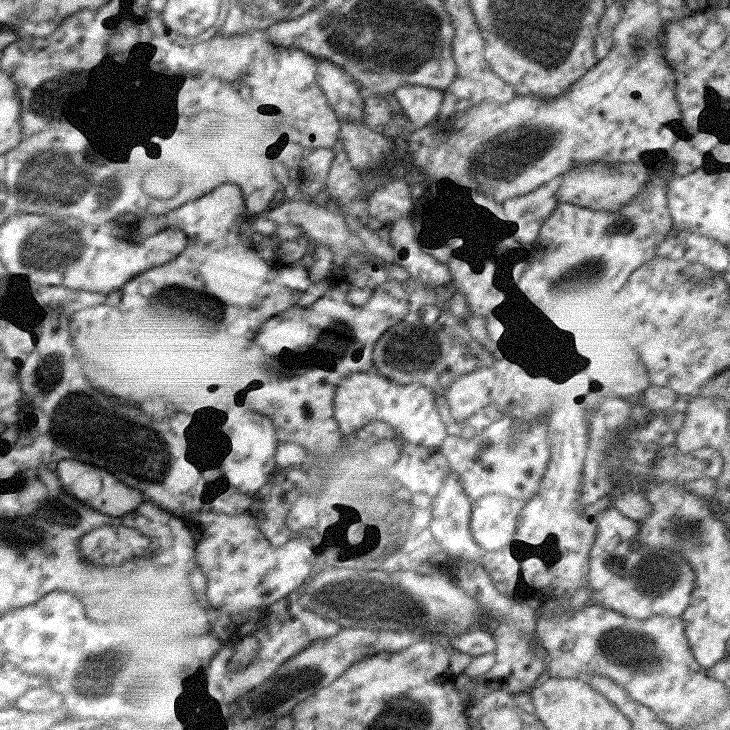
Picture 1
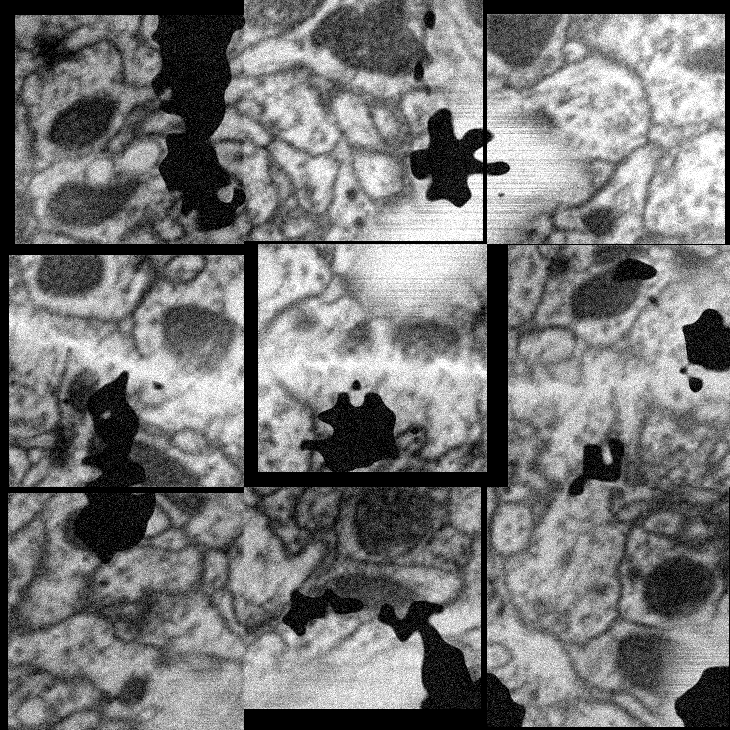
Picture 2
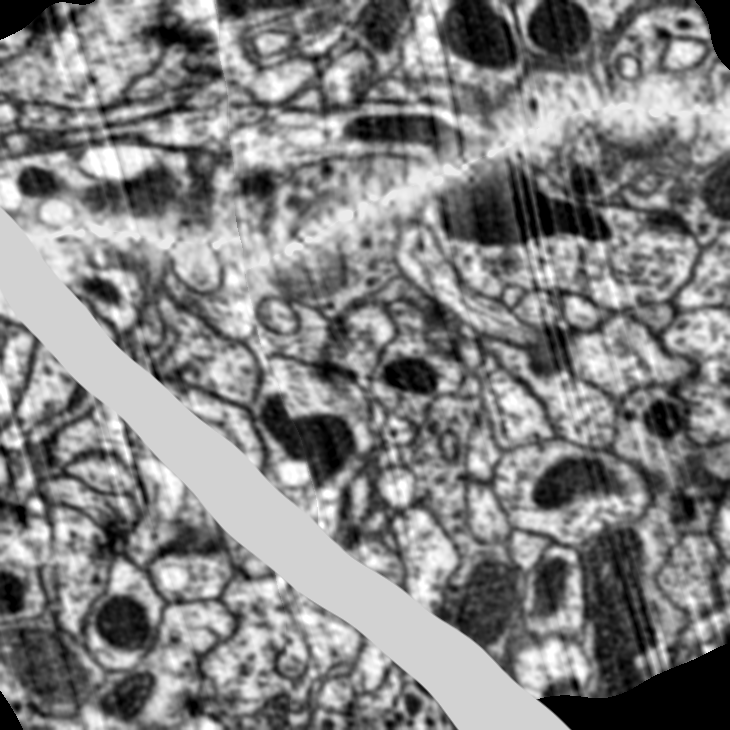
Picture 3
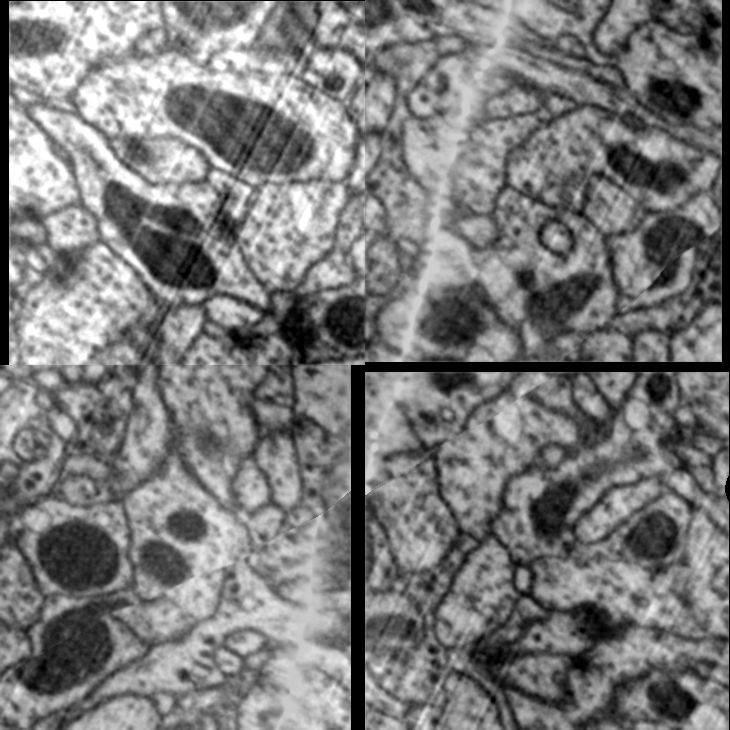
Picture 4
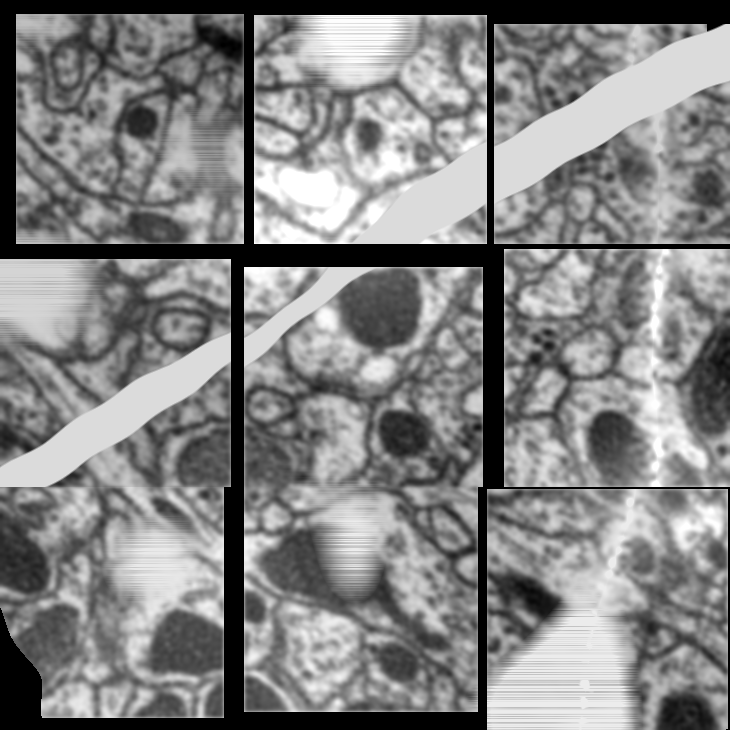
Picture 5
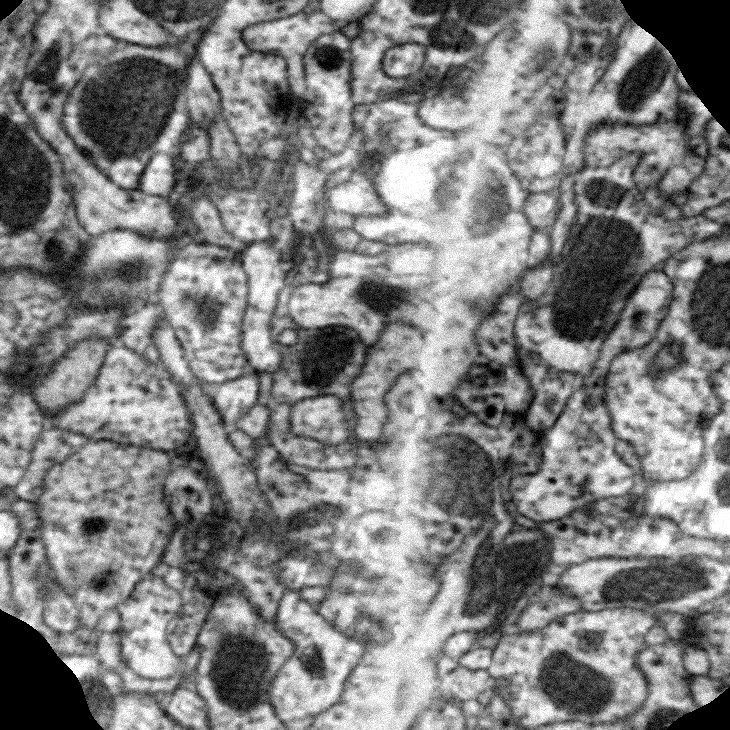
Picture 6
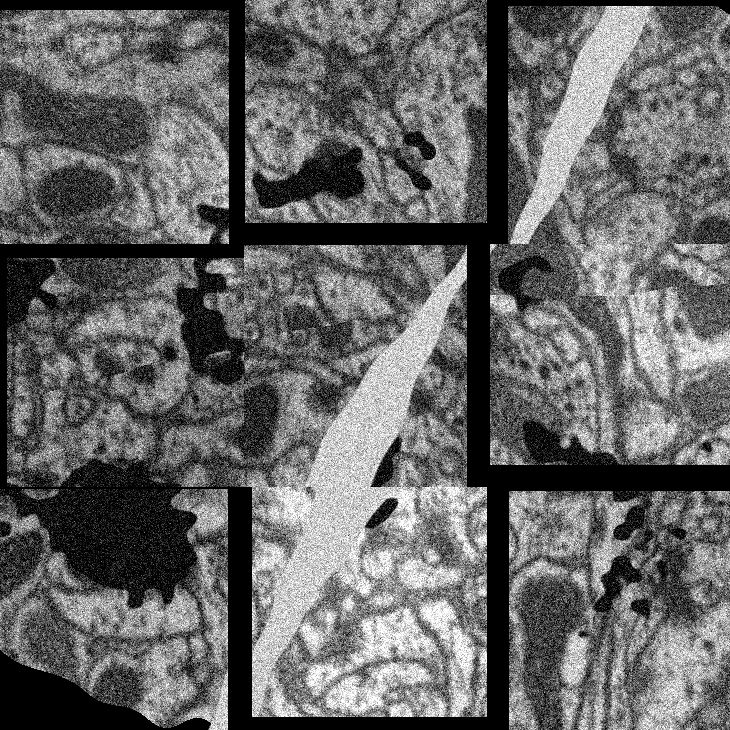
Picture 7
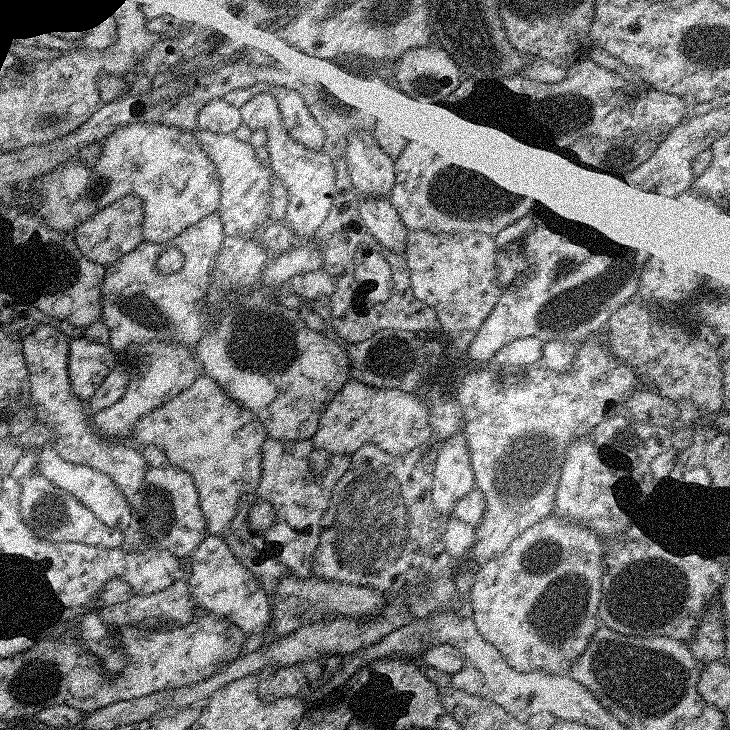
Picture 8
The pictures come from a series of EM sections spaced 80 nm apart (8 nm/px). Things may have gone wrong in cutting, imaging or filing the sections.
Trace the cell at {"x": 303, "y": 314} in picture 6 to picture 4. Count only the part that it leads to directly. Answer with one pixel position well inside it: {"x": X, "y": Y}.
{"x": 436, "y": 353}

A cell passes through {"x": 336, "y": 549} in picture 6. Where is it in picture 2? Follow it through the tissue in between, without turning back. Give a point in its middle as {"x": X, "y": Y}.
{"x": 510, "y": 530}

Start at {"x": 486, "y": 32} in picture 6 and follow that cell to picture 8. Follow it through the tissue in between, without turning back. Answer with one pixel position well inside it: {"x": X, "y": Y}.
{"x": 178, "y": 188}

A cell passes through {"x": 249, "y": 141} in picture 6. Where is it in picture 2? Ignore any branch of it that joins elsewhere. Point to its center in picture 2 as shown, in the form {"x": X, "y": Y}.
{"x": 292, "y": 111}

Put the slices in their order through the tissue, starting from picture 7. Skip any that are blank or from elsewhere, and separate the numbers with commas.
7, 3, 5, 8, 4, 2, 1, 6

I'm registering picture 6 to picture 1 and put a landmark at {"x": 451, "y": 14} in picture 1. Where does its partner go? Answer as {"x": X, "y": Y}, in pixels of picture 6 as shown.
{"x": 73, "y": 128}

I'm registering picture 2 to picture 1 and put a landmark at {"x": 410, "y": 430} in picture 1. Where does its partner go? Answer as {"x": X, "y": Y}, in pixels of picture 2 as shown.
{"x": 448, "y": 429}

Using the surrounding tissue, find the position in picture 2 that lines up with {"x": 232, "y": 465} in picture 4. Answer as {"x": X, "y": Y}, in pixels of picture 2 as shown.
{"x": 523, "y": 497}

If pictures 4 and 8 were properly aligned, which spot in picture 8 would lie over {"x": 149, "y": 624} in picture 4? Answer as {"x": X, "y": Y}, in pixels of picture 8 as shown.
{"x": 549, "y": 644}

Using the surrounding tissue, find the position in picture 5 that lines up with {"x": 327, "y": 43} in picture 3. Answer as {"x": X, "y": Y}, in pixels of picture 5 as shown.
{"x": 83, "y": 539}

